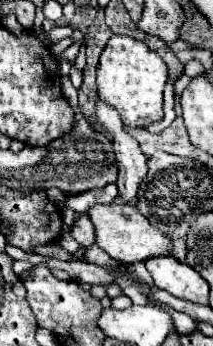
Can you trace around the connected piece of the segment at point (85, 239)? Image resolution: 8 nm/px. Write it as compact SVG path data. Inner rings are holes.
M80 215L80 217L76 219L76 223L72 225L70 235L72 235L82 247L94 245L94 227L92 227L92 221L90 221L86 215Z

